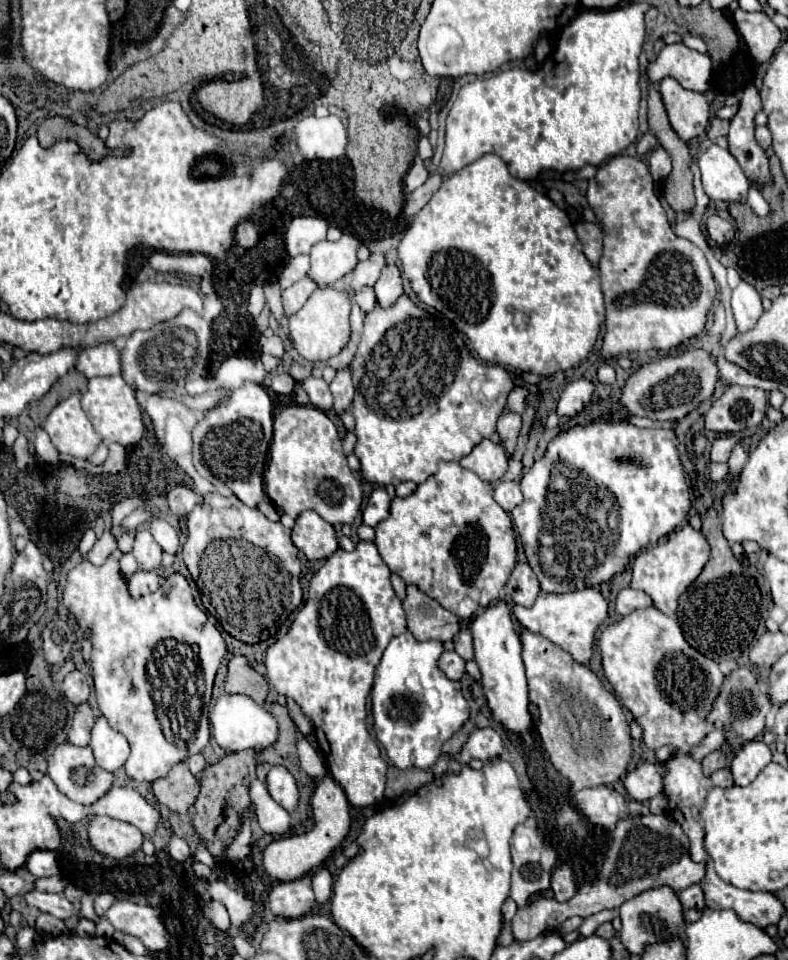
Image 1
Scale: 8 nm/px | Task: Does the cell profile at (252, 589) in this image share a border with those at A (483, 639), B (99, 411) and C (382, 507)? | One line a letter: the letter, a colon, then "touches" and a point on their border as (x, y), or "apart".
A: apart
B: apart
C: apart

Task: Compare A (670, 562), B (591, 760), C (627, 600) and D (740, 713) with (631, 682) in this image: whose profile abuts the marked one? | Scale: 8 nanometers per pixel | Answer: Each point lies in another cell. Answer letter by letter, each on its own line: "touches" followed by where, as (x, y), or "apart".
A: touches (662, 612)
B: touches (617, 698)
C: touches (635, 610)
D: touches (715, 701)

